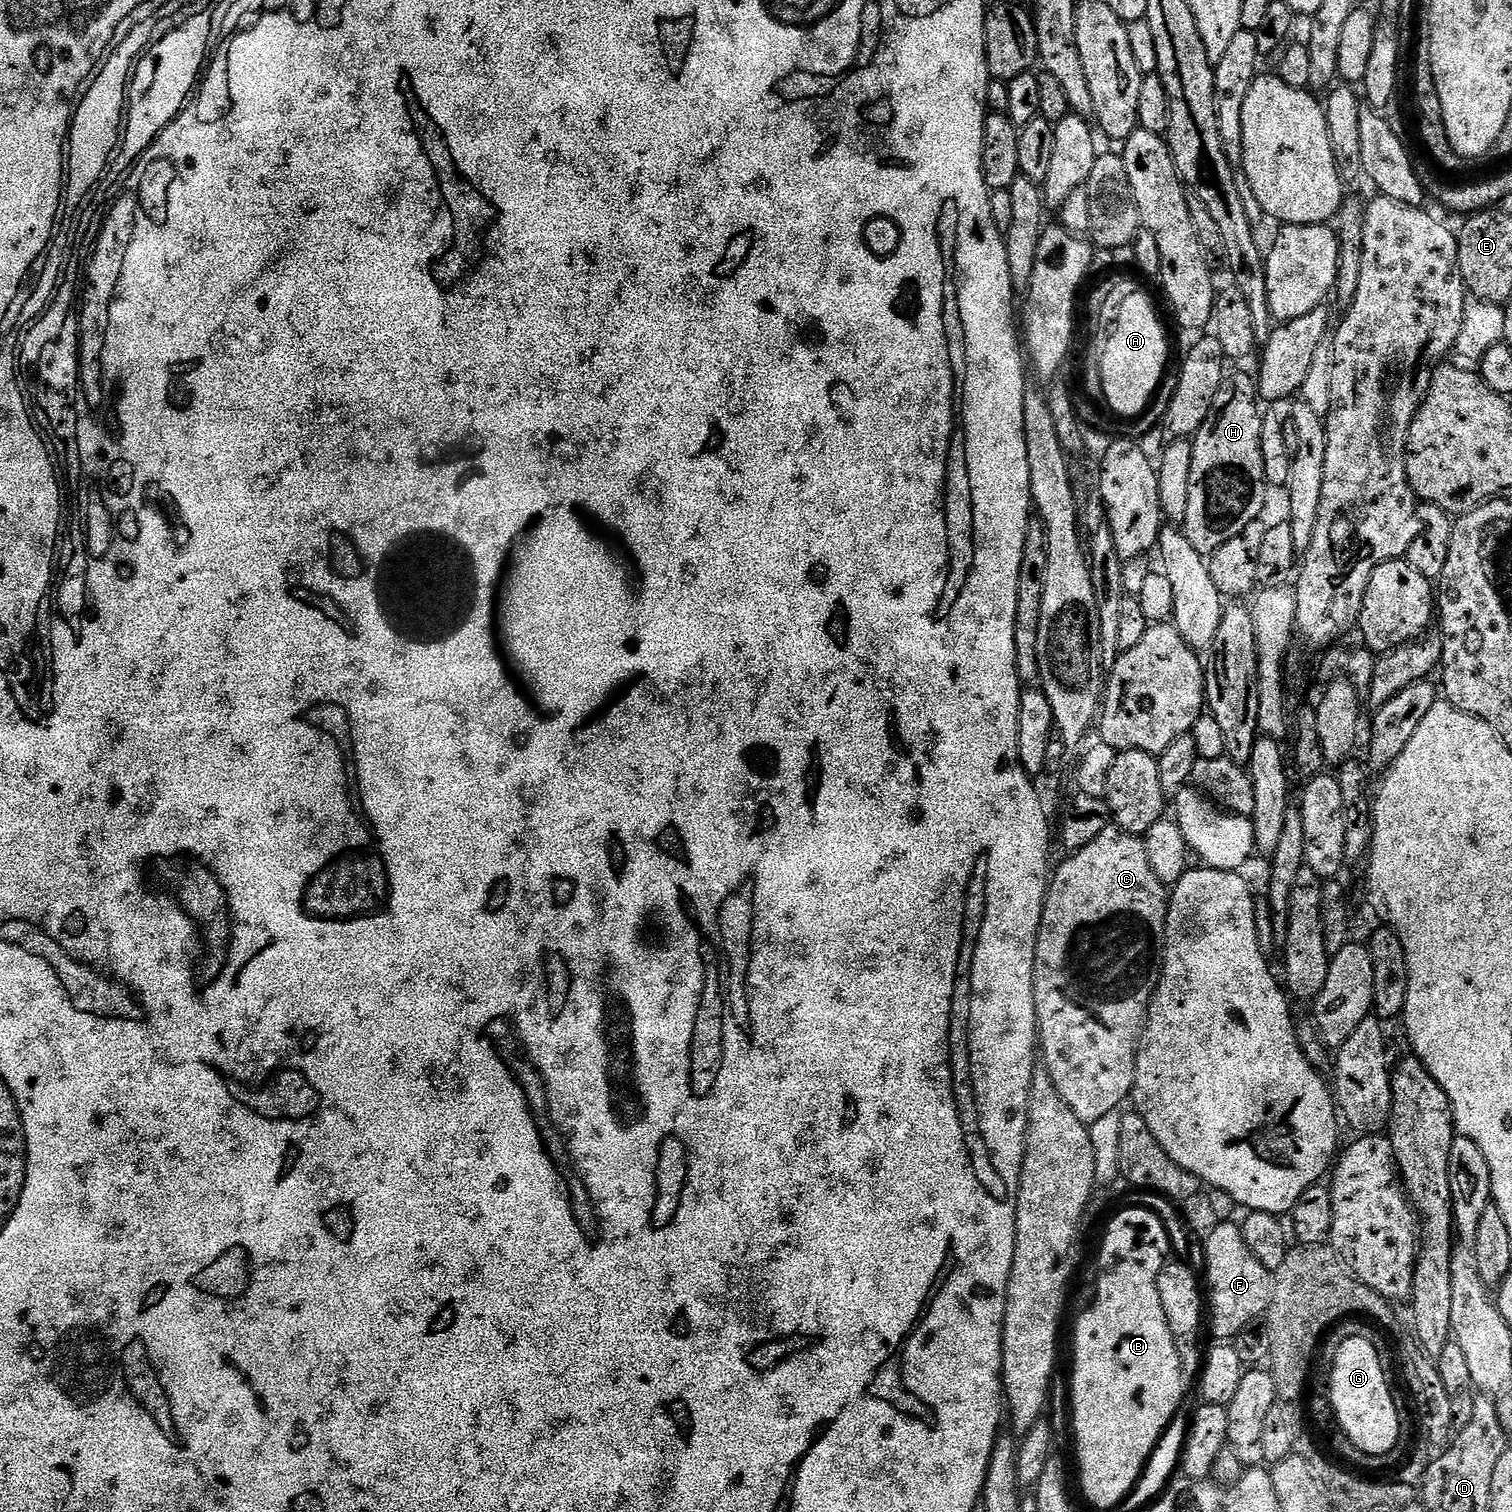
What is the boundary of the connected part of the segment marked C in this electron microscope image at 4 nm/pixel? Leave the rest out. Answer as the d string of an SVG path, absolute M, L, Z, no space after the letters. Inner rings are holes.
M1110 826L1090 842L1090 846L1079 848L1071 853L1060 865L1055 865L1048 881L1048 893L1044 896L1044 913L1040 919L1039 971L1036 972L1036 992L1034 998L1039 1005L1038 1018L1043 1029L1044 1041L1039 1043L1039 1055L1042 1066L1050 1074L1050 1082L1054 1082L1054 1090L1062 1094L1062 1102L1078 1114L1084 1124L1092 1125L1110 1111L1121 1107L1123 1100L1127 1101L1132 1095L1134 1078L1136 1077L1136 1054L1141 1035L1144 1031L1144 1021L1148 1014L1148 1004L1152 1001L1152 992L1156 988L1156 981L1160 975L1160 961L1162 959L1162 937L1164 923L1168 917L1169 893L1162 882L1154 876L1150 861L1146 854L1143 839L1131 836L1129 832L1115 826Z

